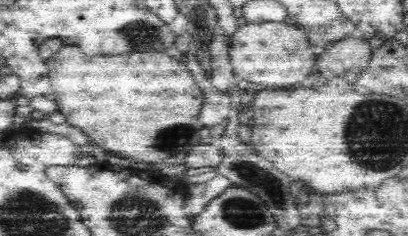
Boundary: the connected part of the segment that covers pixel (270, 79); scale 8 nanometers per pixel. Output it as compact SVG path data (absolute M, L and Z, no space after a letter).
M240 22L236 32L232 34L230 42L230 64L234 74L240 80L252 82L252 84L262 84L264 88L290 88L300 84L314 68L314 58L318 58L318 52L312 52L308 44L308 36L304 34L304 30L290 26L286 22Z

